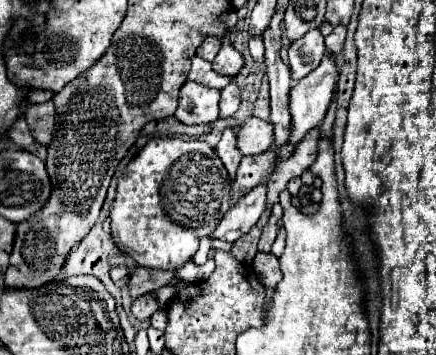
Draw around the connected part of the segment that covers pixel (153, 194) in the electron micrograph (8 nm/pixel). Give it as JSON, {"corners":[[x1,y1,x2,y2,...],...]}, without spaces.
{"corners":[[151,138,145,148,127,164,117,182,117,196,111,202,111,236,117,248,137,260,145,268,177,270,193,258,199,248,199,240,209,236,219,220,229,210,231,180,215,150,201,140,183,138]]}

